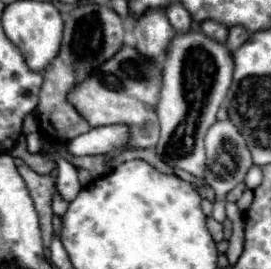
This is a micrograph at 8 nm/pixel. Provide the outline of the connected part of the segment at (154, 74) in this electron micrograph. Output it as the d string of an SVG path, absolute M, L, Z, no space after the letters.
M124 45L110 61L106 61L96 73L92 73L84 83L76 85L68 95L70 103L80 111L80 115L92 127L106 125L128 125L130 141L126 147L156 147L158 141L158 115L156 103L162 89L162 69L156 61L144 57L136 47Z

